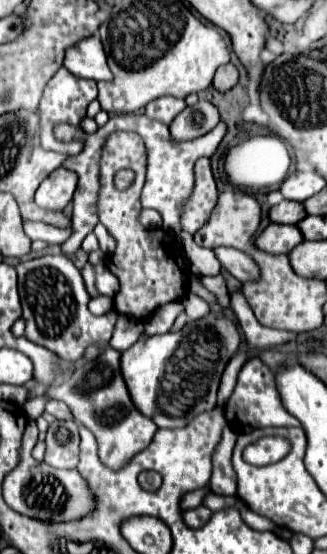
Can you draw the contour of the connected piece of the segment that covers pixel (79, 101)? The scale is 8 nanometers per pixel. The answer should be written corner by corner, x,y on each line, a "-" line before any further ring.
59,68
55,72
55,76
47,82
45,90
43,90
43,98
39,102
39,116
41,116
41,144
43,148
47,150
53,150
53,152
61,152
61,154
69,154
69,156
75,156
83,150
85,142
81,138
77,140
71,140
71,142
61,142
55,138
53,134
53,128
57,124
71,124
75,128
81,128
81,120
85,118
85,112
87,112
87,106
89,102
93,102
97,98
97,82
95,80
87,80
87,78
79,78
79,76
73,76
67,68

